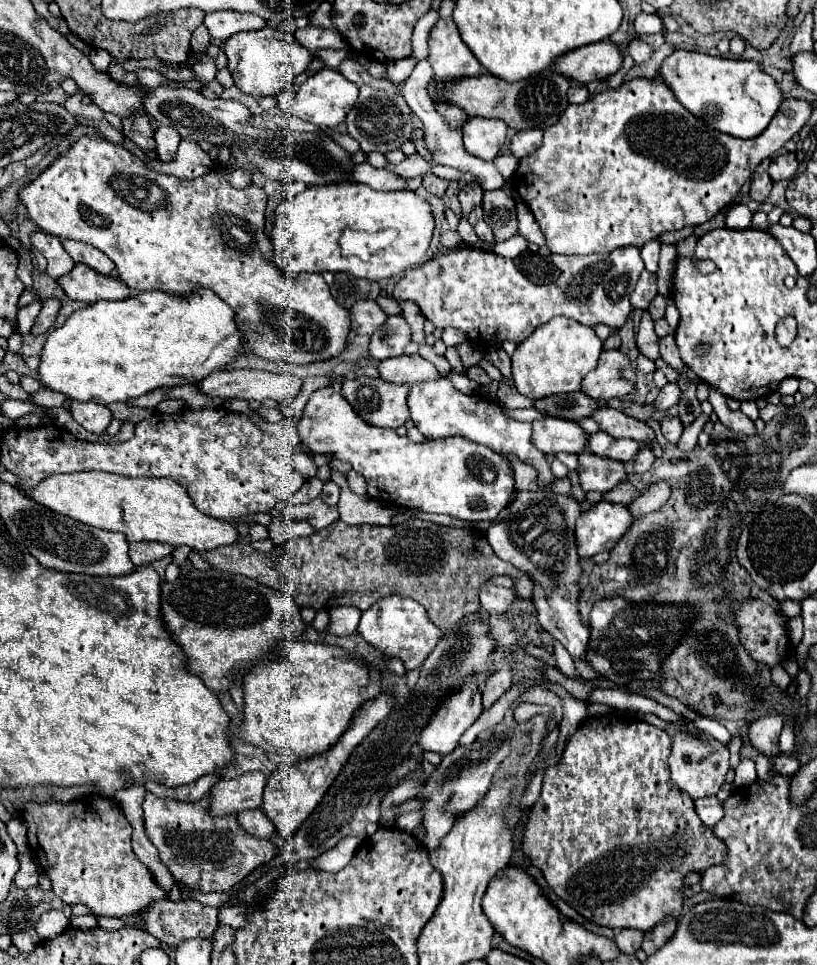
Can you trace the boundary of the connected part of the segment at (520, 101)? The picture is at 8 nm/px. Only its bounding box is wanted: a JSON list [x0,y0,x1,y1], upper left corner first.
[429,69,569,131]

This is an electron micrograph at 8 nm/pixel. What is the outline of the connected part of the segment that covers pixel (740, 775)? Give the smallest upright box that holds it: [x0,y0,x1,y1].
[733,759,757,789]

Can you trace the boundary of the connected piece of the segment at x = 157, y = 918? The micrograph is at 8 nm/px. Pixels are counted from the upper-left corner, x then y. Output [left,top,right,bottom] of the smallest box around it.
[135,899,217,945]

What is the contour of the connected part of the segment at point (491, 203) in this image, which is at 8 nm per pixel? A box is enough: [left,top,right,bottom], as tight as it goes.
[483,191,517,241]

